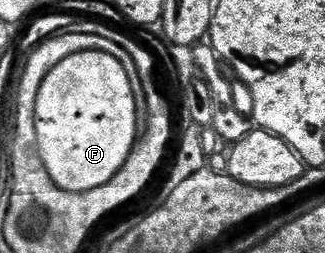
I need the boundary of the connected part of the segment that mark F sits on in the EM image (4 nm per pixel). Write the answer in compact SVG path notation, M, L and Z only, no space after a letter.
M82 51L78 55L70 55L70 59L62 59L62 63L58 63L58 67L54 67L50 75L46 75L42 91L38 91L38 143L34 149L36 153L40 152L38 161L57 187L65 189L66 192L94 191L94 187L102 187L102 183L110 183L110 179L118 175L138 140L138 93L136 101L135 92L137 93L137 90L134 88L133 78L122 67L122 63L118 63L114 55L106 55L102 51Z

